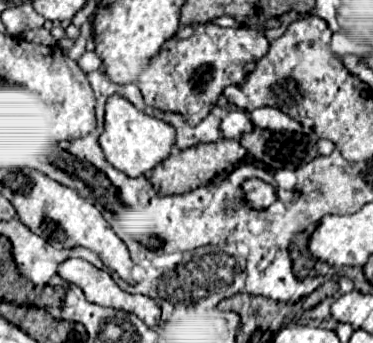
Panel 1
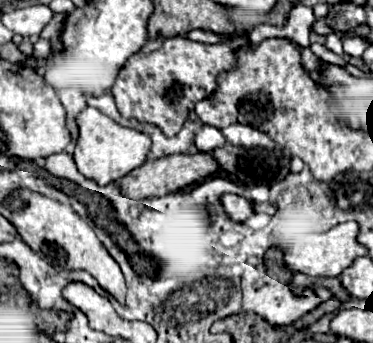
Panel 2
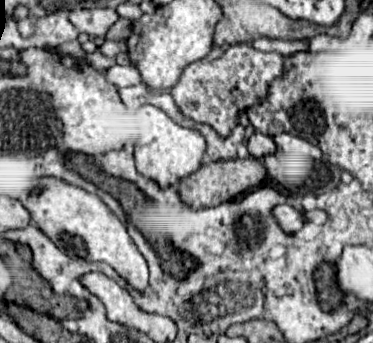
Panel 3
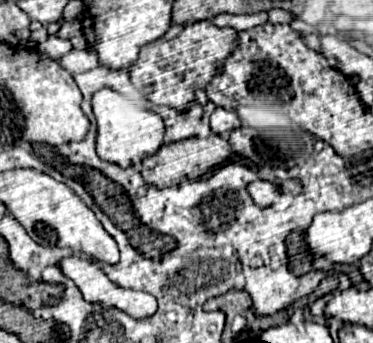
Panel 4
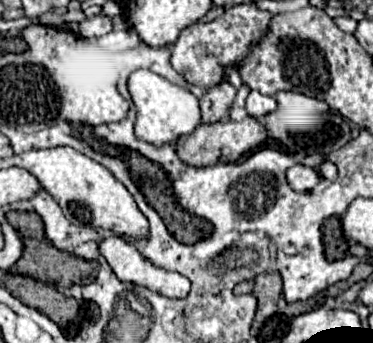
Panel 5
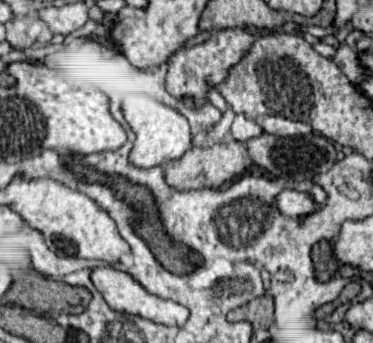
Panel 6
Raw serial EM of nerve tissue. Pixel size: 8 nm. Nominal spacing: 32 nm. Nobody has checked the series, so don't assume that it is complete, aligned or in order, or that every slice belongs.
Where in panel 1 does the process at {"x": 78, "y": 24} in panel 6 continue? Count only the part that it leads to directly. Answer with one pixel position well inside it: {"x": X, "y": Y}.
{"x": 63, "y": 5}

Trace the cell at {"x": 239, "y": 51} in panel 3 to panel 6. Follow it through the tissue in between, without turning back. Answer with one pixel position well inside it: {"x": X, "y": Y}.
{"x": 192, "y": 73}

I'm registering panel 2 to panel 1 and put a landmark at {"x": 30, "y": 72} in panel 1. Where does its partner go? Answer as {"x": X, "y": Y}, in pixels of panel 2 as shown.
{"x": 0, "y": 90}

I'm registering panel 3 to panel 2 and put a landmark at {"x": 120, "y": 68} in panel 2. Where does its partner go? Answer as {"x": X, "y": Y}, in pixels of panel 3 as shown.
{"x": 181, "y": 74}

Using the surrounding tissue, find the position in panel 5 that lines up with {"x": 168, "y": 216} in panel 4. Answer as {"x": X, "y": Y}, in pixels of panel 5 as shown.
{"x": 201, "y": 200}

